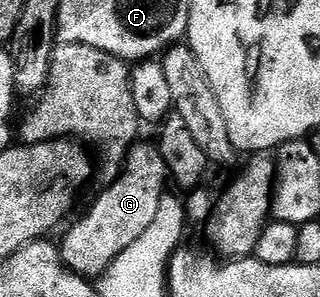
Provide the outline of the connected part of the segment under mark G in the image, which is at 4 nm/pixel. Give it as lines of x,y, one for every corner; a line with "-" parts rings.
137,142
123,160
123,167
124,172
93,201
92,208
65,233
64,240
59,240
60,260
75,275
103,276
114,261
114,257
118,257
118,253
123,253
125,249
130,249
130,245
134,245
134,241
138,241
138,237
142,237
142,233
146,233
146,229
150,229
154,216
158,213
158,204
166,193
164,182
167,184
170,179
168,166
162,157
159,146
155,142

